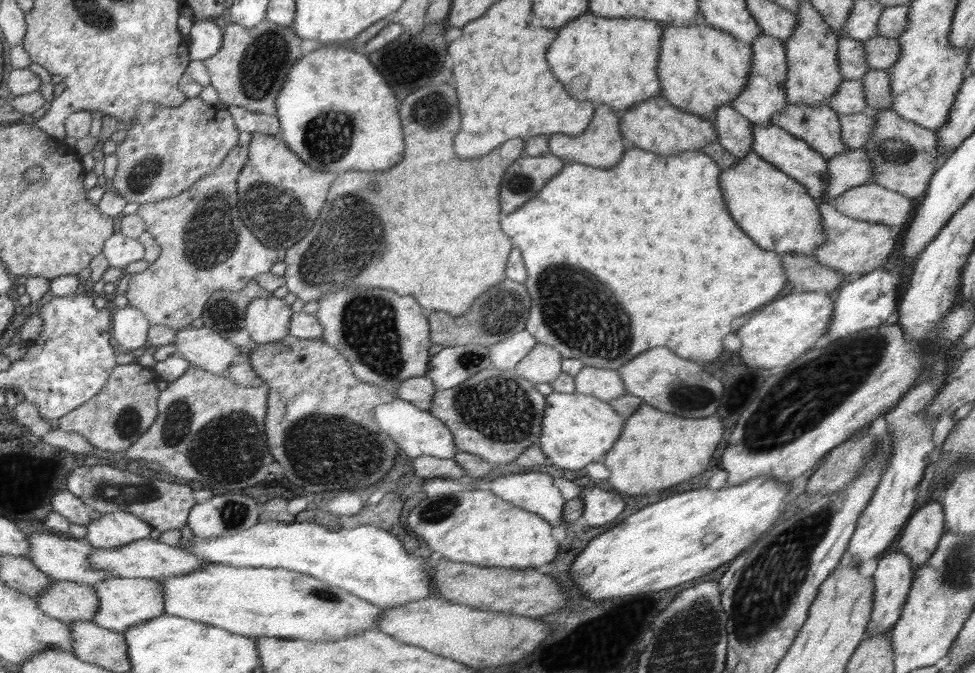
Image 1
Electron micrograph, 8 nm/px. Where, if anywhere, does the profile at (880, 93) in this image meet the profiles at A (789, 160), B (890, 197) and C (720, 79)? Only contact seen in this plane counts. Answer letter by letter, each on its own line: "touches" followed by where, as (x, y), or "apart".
A: apart
B: apart
C: apart

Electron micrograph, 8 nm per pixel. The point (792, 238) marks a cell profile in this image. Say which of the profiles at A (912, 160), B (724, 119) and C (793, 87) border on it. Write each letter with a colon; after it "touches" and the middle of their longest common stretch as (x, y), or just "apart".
A: apart
B: touches (745, 154)
C: apart

